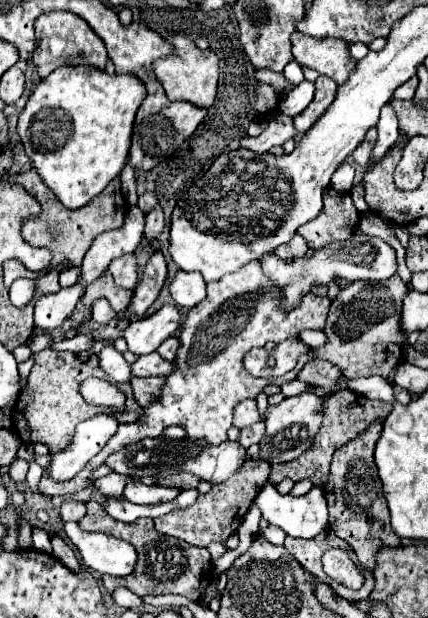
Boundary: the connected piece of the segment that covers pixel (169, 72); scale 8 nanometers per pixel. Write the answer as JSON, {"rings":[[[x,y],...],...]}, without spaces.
{"rings":[[[170,36],[166,38],[170,44],[174,44],[176,52],[170,58],[156,60],[154,62],[154,72],[160,84],[166,90],[166,96],[170,100],[186,100],[202,108],[210,108],[216,98],[216,88],[218,88],[218,56],[214,50],[200,50],[196,44],[186,38],[186,36]]]}

